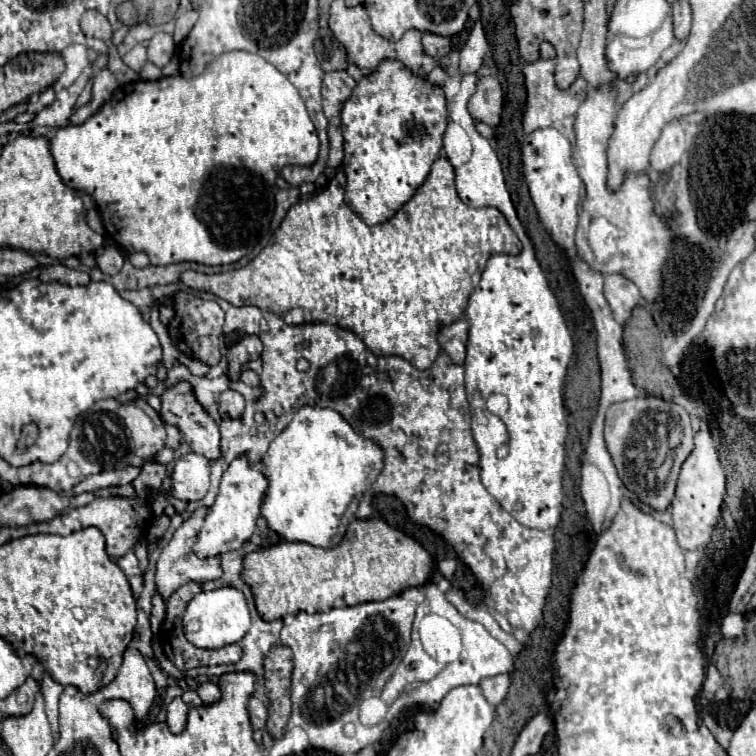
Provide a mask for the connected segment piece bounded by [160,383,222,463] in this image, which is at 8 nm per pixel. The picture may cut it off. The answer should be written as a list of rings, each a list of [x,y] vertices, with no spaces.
[[[178,383],[178,385],[170,387],[170,389],[166,389],[162,393],[160,401],[162,401],[162,409],[160,409],[162,421],[170,423],[170,425],[176,425],[184,433],[184,439],[188,441],[188,445],[190,445],[190,449],[194,453],[204,455],[210,463],[220,459],[220,455],[222,455],[222,451],[220,451],[220,429],[208,417],[208,413],[202,409],[202,405],[196,401],[196,397],[192,393],[192,387],[188,383]]]

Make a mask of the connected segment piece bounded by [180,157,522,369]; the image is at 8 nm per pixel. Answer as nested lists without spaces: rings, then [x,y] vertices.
[[[440,157],[414,197],[404,203],[394,217],[374,227],[368,227],[344,203],[346,177],[340,171],[334,175],[334,191],[324,189],[312,199],[288,209],[284,221],[272,235],[272,241],[246,267],[216,275],[184,271],[180,281],[192,289],[210,291],[234,307],[256,305],[282,317],[288,325],[338,323],[342,329],[354,329],[356,337],[360,337],[374,355],[398,355],[416,369],[428,369],[440,349],[436,341],[440,327],[454,323],[464,313],[468,295],[480,281],[480,263],[486,263],[496,253],[518,255],[522,249],[520,239],[498,209],[474,209],[460,201],[454,187],[456,169],[458,167],[452,167],[448,159]]]

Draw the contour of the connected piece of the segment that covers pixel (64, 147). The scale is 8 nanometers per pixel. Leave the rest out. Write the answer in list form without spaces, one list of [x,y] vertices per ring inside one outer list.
[[[230,51],[230,53],[238,53],[238,55],[224,53],[216,57],[202,75],[192,77],[190,81],[182,77],[162,77],[158,81],[136,81],[136,83],[122,85],[116,91],[116,95],[86,123],[60,127],[56,135],[50,139],[50,151],[56,161],[56,169],[60,167],[60,175],[64,183],[72,189],[88,193],[98,205],[98,211],[102,215],[104,227],[108,229],[108,235],[110,235],[110,223],[112,223],[112,229],[114,229],[112,239],[116,239],[116,243],[120,243],[122,249],[128,249],[128,253],[144,251],[150,257],[152,265],[170,265],[170,263],[180,263],[180,261],[196,261],[204,265],[226,265],[226,263],[234,263],[242,259],[248,251],[254,249],[254,245],[260,241],[260,237],[270,227],[270,219],[274,213],[274,183],[278,177],[278,169],[282,169],[284,165],[310,167],[318,157],[318,135],[296,87],[274,65],[264,61],[260,55],[254,55],[248,51]]]

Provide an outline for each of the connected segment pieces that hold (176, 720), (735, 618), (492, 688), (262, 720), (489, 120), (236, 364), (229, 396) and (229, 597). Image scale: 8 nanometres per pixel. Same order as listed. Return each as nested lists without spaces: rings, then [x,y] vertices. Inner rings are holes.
[[[176,697],[168,705],[168,719],[166,719],[166,723],[168,723],[172,733],[180,733],[184,729],[186,715],[188,715],[188,705],[182,701],[182,697]]]
[[[728,613],[722,621],[722,627],[720,627],[720,633],[722,637],[726,639],[736,639],[744,633],[744,617],[738,615],[738,613]]]
[[[502,673],[502,675],[494,675],[494,677],[486,677],[480,681],[480,687],[484,691],[484,697],[492,703],[492,705],[498,705],[506,699],[508,695],[508,689],[510,689],[510,683],[512,683],[512,677],[510,673]]]
[[[250,697],[250,701],[248,701],[248,713],[250,713],[250,723],[252,723],[254,729],[264,729],[266,727],[268,711],[266,711],[264,703],[260,703],[256,697]]]
[[[480,77],[476,85],[476,93],[472,95],[468,103],[468,111],[476,121],[482,121],[490,127],[496,127],[500,123],[504,107],[504,93],[494,77]]]
[[[246,335],[238,345],[236,342],[227,348],[228,377],[230,381],[238,381],[244,363],[252,361],[252,351],[254,351],[254,337],[256,335]]]
[[[224,391],[218,399],[218,411],[222,419],[238,419],[244,411],[244,397],[238,391]]]
[[[220,587],[212,591],[200,591],[184,613],[184,635],[186,639],[200,649],[220,649],[230,643],[238,643],[250,629],[248,603],[242,591],[236,587]]]

